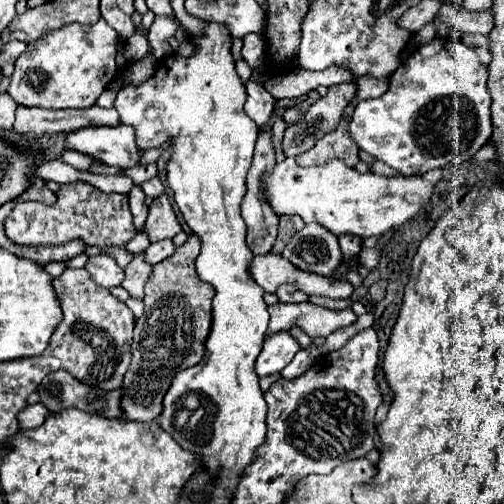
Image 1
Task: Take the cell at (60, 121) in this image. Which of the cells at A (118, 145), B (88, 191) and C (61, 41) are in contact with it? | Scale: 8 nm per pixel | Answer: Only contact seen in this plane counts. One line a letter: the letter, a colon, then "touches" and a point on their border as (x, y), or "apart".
A: touches (94, 125)
B: apart
C: touches (56, 108)

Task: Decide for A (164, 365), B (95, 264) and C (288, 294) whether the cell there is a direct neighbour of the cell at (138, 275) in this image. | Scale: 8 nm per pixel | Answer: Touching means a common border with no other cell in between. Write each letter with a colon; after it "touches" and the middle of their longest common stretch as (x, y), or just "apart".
A: touches (146, 282)
B: touches (123, 277)
C: apart

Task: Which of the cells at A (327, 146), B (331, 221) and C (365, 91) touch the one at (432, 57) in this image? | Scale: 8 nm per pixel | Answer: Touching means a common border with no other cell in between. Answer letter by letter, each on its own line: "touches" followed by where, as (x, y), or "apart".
A: touches (350, 134)
B: touches (410, 175)
C: touches (379, 96)

